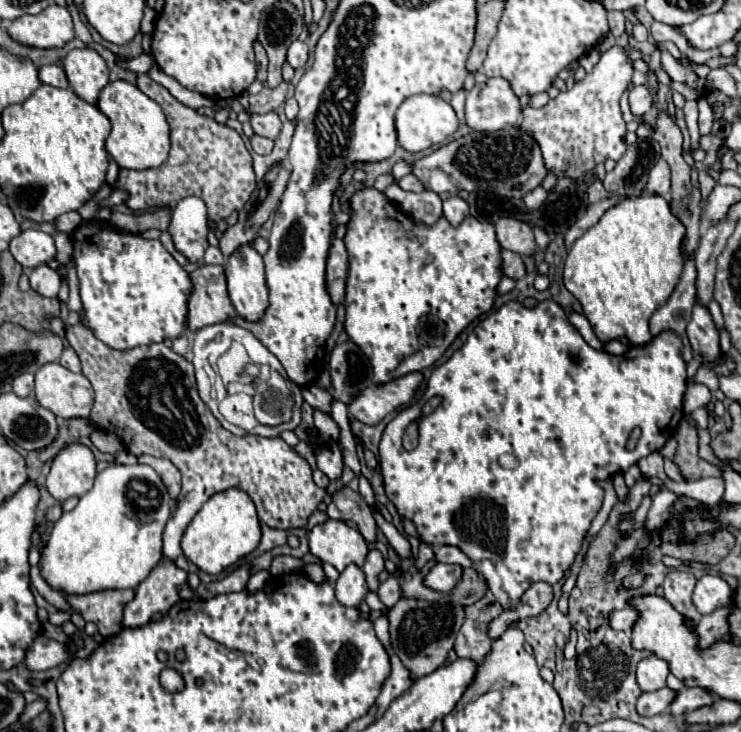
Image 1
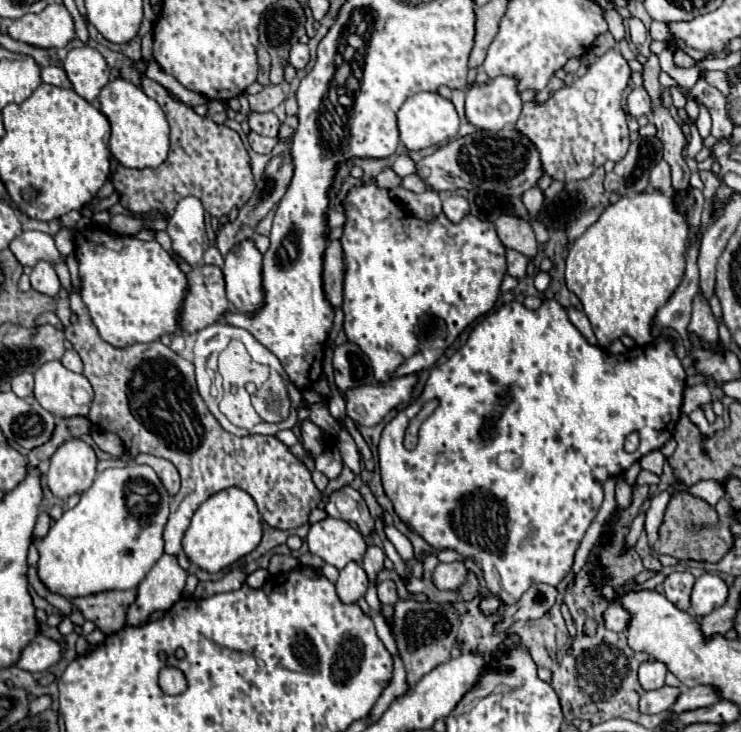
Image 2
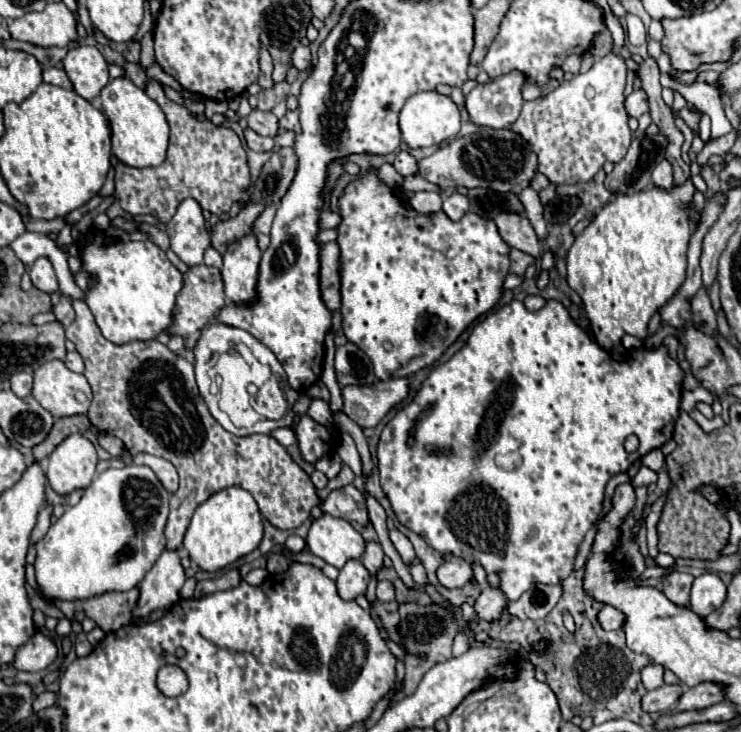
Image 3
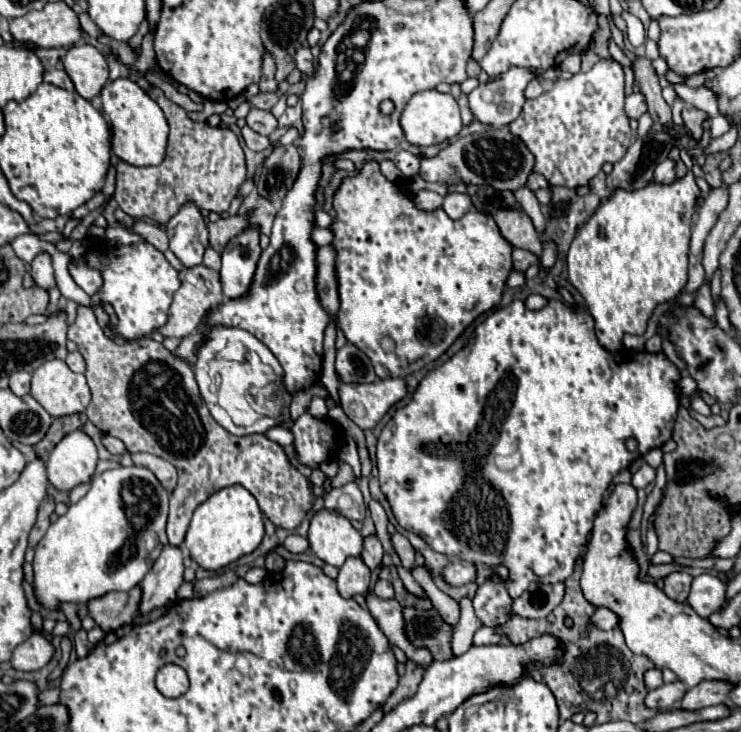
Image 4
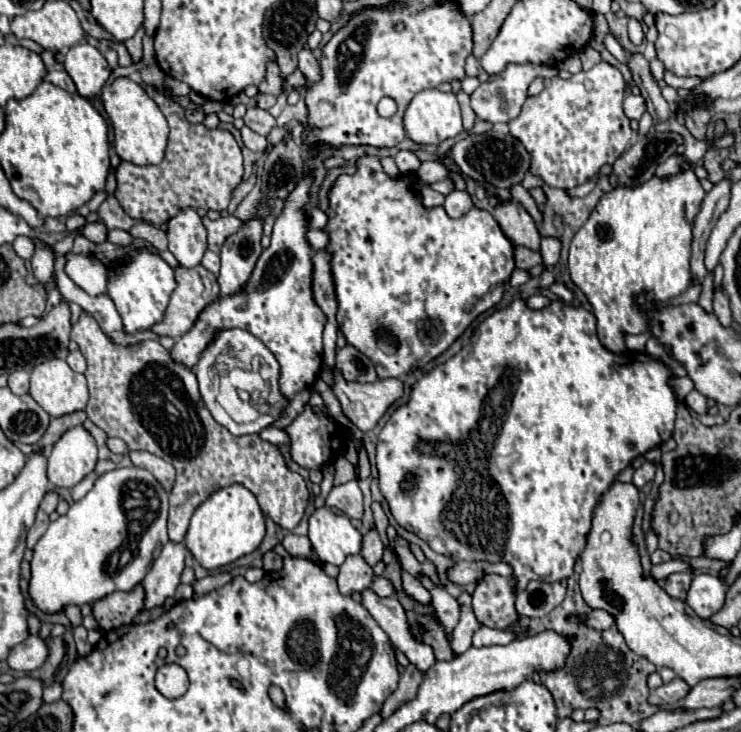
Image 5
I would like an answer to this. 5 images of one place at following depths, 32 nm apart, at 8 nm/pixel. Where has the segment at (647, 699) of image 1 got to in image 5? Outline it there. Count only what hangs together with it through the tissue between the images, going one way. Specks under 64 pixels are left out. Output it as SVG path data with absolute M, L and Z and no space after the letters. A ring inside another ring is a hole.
M674 678L672 682L652 690L650 696L650 704L662 704L662 706L676 706L678 702L682 702L686 698L686 694L690 692L690 686L682 680L682 678Z

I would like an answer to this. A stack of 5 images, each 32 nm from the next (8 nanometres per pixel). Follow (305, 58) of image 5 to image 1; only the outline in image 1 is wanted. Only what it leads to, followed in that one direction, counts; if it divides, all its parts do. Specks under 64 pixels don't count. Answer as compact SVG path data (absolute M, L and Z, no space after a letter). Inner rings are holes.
M300 40L292 42L288 48L288 64L292 68L304 68L306 62L308 62L308 46Z

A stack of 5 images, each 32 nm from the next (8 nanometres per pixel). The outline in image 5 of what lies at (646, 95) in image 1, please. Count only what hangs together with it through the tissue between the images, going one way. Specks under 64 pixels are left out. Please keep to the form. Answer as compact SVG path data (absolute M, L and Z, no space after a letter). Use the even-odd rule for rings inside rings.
M628 94L624 98L624 114L630 120L640 120L640 116L646 112L646 104L644 98L640 94Z

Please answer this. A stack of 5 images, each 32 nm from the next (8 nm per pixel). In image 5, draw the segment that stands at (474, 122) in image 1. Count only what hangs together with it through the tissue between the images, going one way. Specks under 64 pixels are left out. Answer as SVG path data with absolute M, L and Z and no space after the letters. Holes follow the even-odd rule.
M508 64L502 74L498 76L490 76L490 80L482 82L476 92L470 96L470 104L472 104L472 110L476 112L478 118L482 120L488 120L492 124L498 124L498 122L508 122L512 118L516 118L520 114L520 108L528 96L528 86L530 82L540 76L540 74L548 74L548 78L552 78L558 70L552 68L552 66L540 66L540 64Z

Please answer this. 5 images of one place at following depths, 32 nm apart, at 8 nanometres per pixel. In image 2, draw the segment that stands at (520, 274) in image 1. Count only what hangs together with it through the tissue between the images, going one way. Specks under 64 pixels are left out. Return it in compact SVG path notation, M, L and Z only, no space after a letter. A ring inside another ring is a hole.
M508 250L506 258L508 258L508 274L514 276L514 278L524 278L530 258L520 254L520 252L516 252L516 250Z

